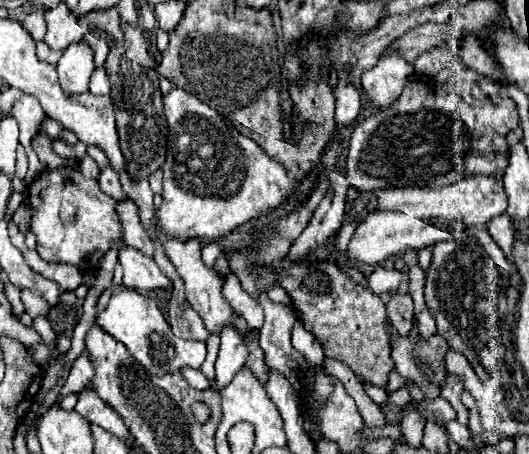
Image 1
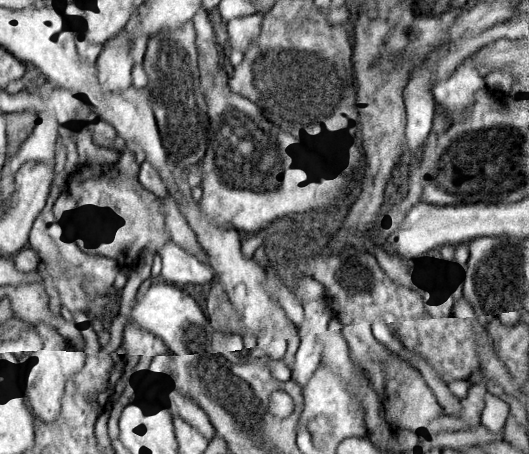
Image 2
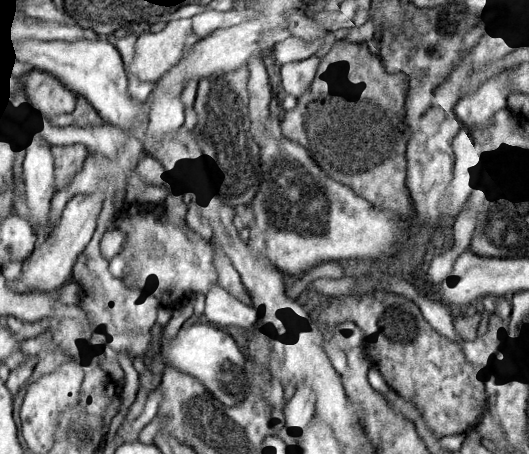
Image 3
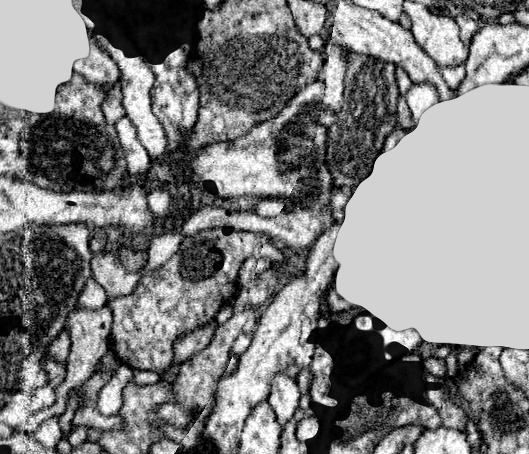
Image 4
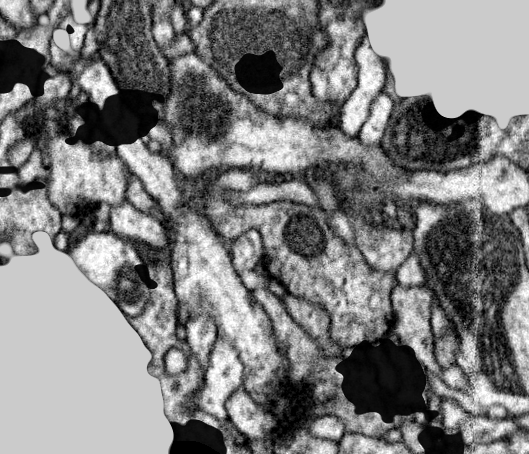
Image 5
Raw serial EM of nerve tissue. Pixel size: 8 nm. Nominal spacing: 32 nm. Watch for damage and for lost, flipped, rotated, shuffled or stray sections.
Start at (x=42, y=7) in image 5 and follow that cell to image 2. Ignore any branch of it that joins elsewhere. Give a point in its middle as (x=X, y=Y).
(x=90, y=52)

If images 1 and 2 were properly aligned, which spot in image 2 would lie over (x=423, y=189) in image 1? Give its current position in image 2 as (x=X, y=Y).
(x=495, y=205)

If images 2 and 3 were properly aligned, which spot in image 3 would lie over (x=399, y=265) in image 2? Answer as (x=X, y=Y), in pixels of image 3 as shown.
(x=443, y=315)

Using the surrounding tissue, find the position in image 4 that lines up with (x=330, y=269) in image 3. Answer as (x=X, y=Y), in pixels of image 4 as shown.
(x=270, y=207)

